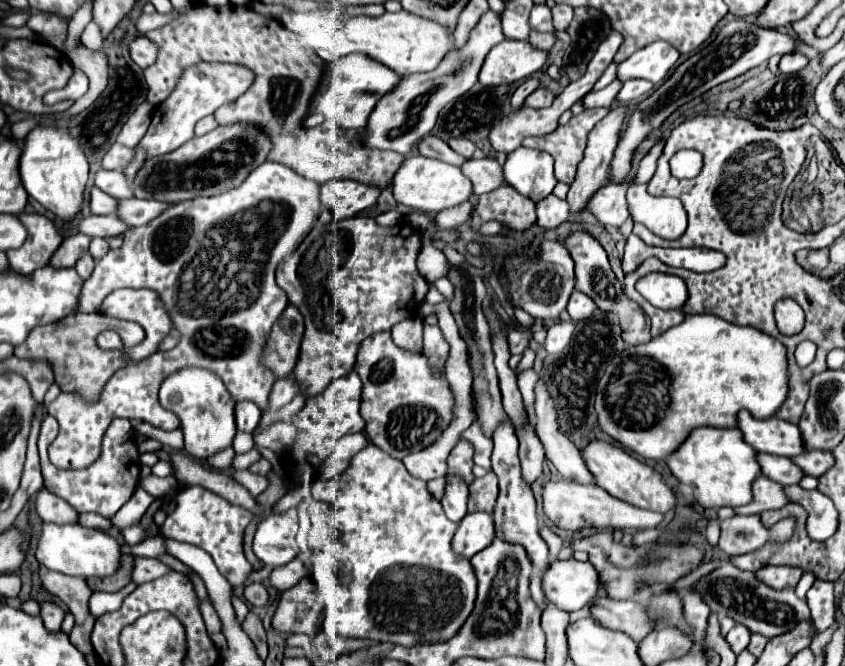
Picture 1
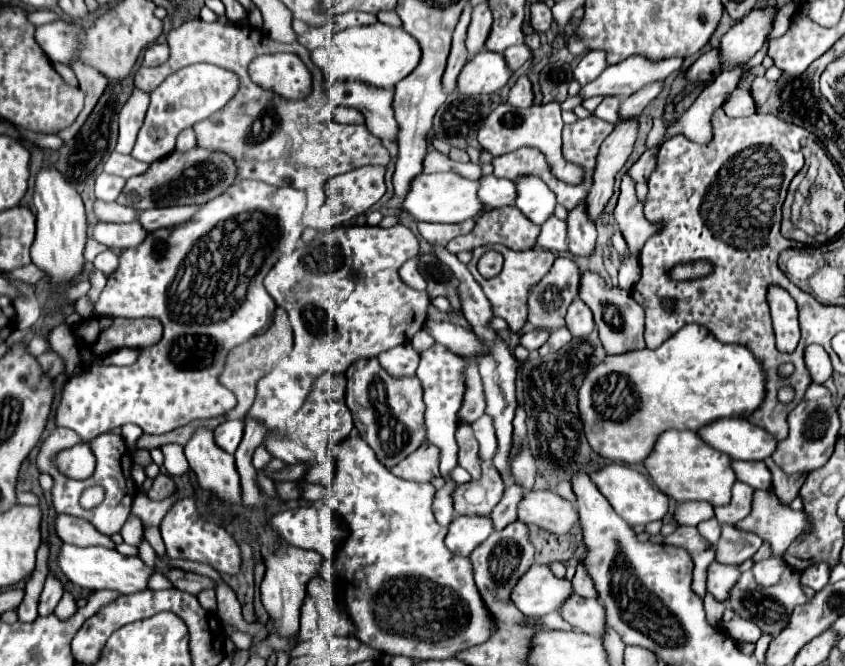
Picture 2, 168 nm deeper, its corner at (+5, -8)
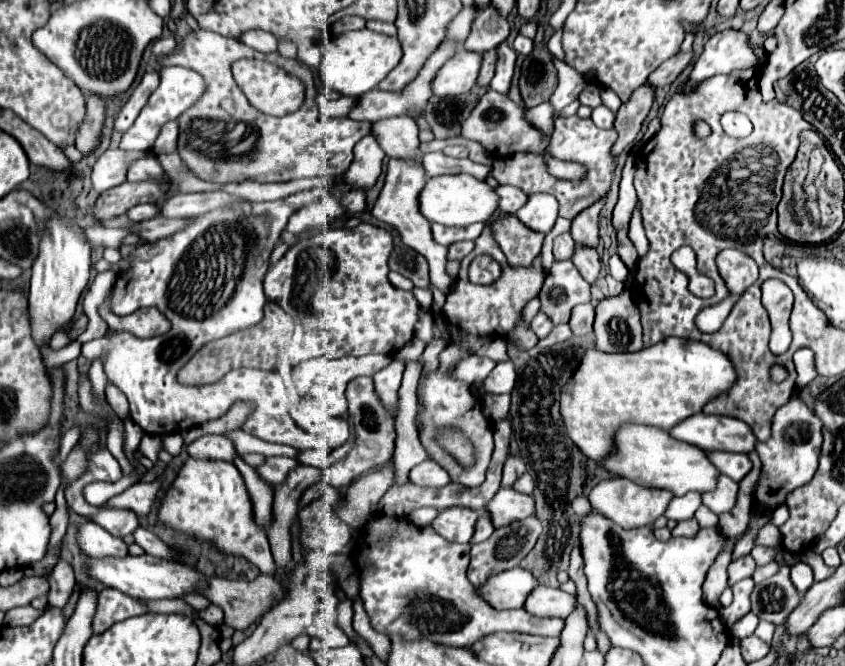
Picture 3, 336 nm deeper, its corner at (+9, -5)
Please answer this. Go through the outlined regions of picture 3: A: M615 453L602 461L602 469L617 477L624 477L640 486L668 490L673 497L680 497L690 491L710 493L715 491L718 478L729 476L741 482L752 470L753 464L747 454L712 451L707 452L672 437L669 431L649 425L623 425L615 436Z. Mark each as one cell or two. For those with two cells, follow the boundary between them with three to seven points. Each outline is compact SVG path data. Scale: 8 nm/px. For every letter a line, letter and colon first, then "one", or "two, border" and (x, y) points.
A: two, border (707, 453), (709, 461), (721, 474)

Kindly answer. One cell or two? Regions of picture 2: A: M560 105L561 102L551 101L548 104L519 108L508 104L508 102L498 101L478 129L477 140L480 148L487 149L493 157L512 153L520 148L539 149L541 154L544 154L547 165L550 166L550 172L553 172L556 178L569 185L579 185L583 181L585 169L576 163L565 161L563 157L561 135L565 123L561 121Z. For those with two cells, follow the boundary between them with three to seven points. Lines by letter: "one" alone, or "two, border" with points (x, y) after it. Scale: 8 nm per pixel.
A: one

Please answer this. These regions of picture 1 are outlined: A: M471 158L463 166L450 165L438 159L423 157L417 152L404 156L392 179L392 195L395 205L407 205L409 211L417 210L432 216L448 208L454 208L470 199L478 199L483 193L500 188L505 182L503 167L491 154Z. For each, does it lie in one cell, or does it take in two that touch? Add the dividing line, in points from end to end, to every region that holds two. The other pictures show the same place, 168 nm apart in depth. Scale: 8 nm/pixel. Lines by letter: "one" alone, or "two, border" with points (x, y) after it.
A: two, border (460, 166), (462, 174), (471, 184), (471, 195), (473, 197)

